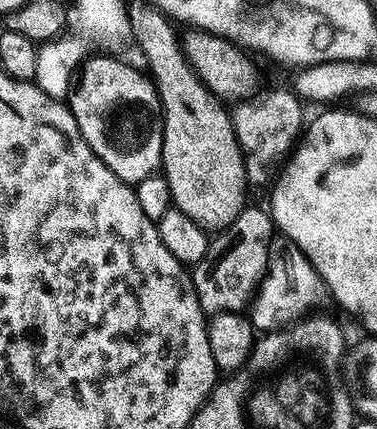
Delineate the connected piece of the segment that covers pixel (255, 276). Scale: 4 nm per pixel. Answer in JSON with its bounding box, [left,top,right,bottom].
[192,206,275,314]

